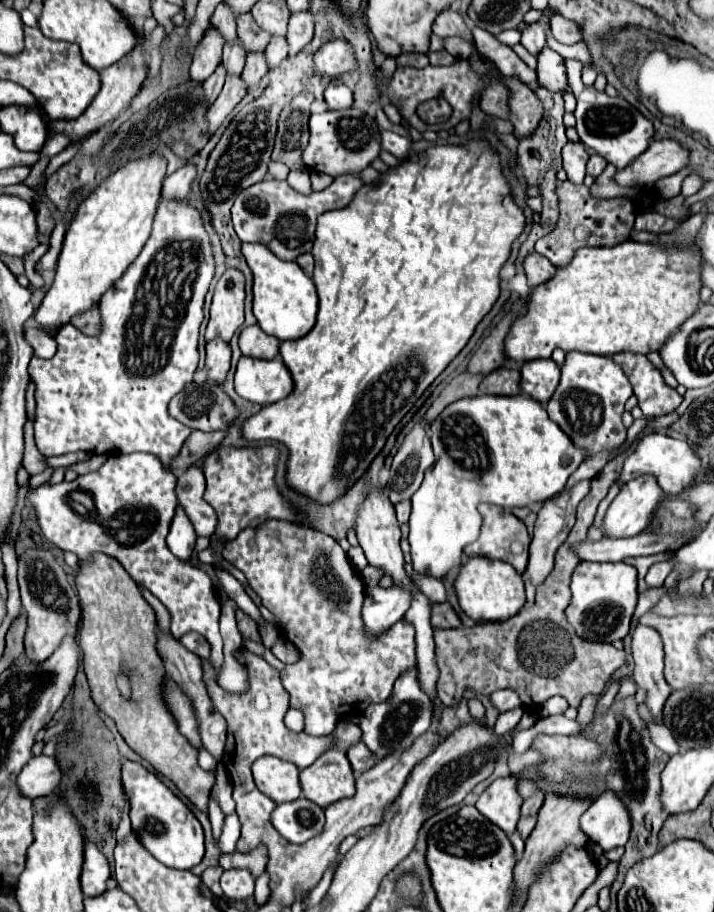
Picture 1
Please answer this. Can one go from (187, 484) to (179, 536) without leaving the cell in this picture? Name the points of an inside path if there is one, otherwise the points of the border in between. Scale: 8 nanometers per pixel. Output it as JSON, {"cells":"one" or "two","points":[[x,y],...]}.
{"cells":"two","points":[[179,505],[184,507],[199,537]]}

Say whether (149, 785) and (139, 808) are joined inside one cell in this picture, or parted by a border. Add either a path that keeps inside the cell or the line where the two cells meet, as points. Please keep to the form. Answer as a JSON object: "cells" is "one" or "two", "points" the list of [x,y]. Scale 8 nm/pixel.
{"cells":"one","points":[[141,797]]}

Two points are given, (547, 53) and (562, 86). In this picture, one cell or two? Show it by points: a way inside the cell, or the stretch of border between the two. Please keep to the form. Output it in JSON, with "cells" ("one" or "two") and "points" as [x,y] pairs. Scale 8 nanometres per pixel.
{"cells":"one","points":[[559,76]]}

